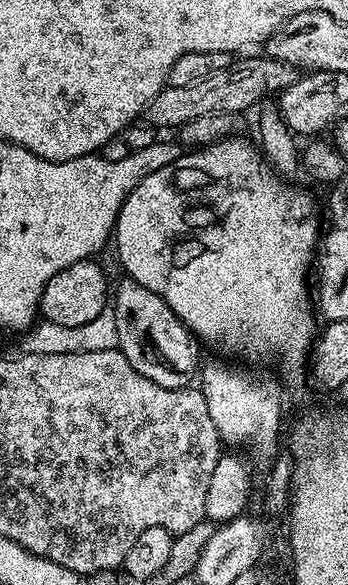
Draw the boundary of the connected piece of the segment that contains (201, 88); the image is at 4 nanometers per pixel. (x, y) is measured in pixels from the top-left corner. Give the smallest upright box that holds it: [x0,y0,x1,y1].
[148,55,299,131]

